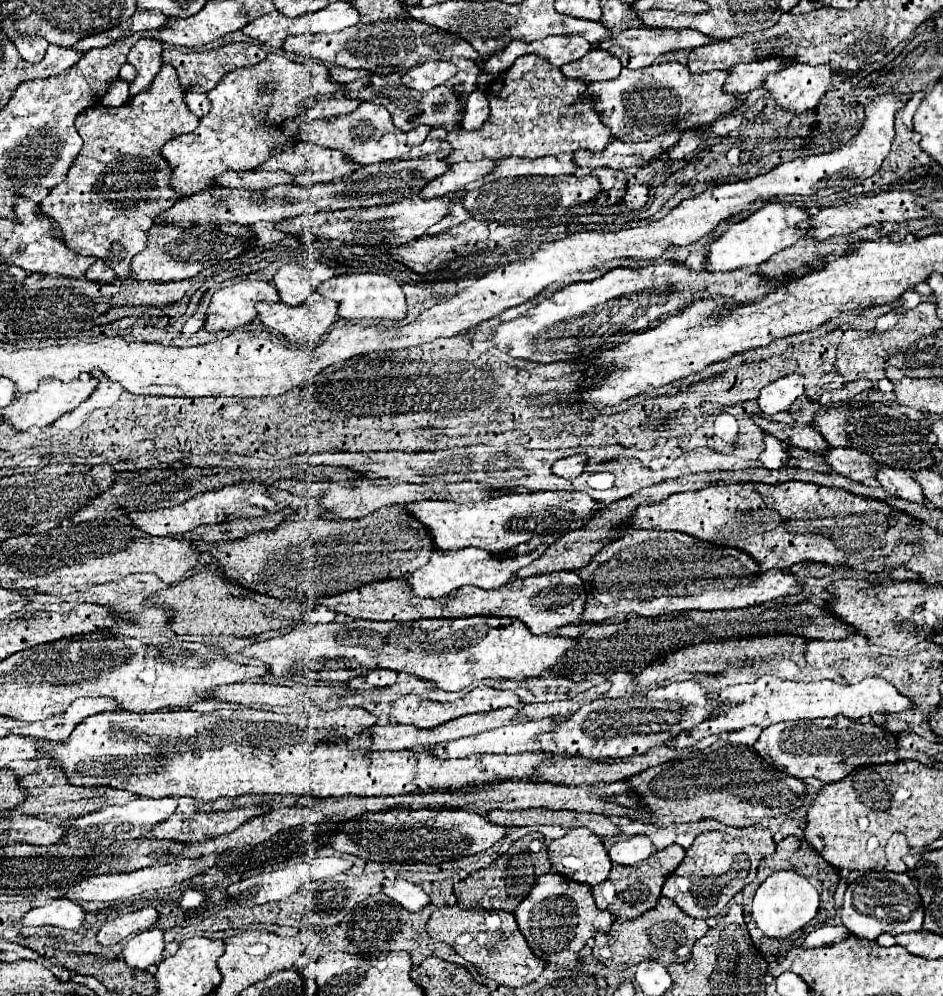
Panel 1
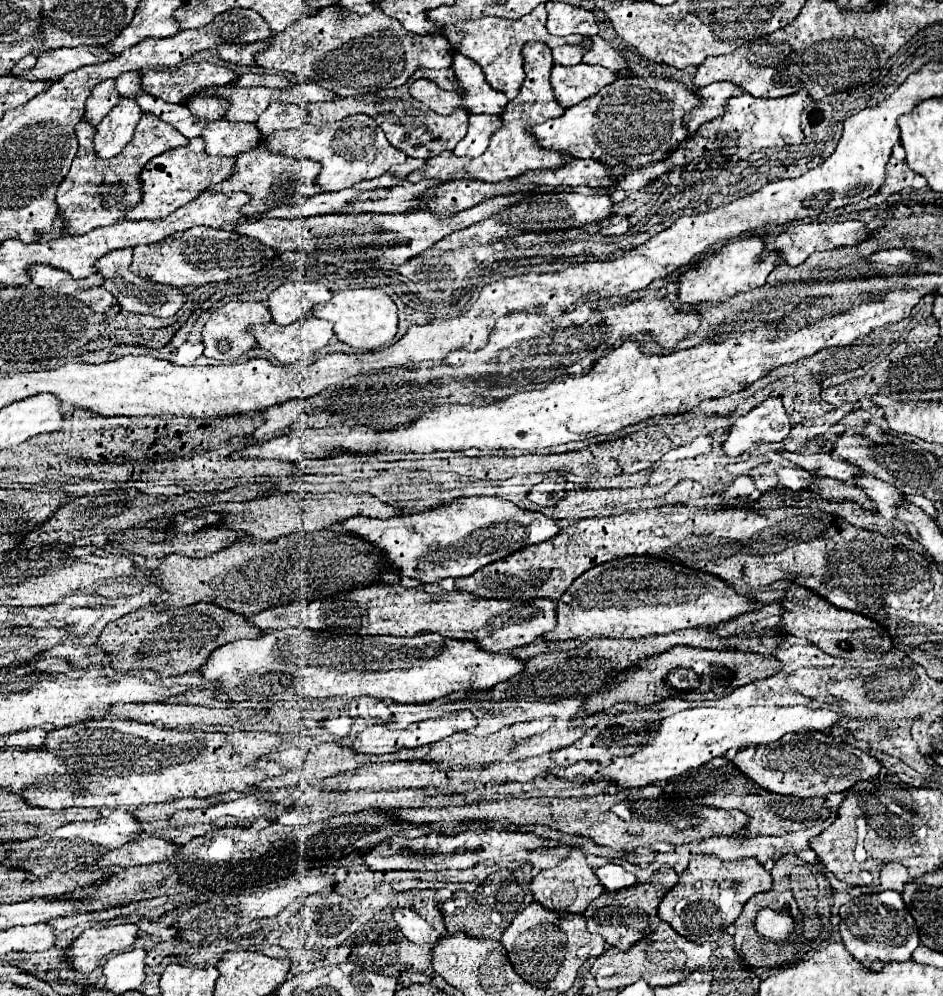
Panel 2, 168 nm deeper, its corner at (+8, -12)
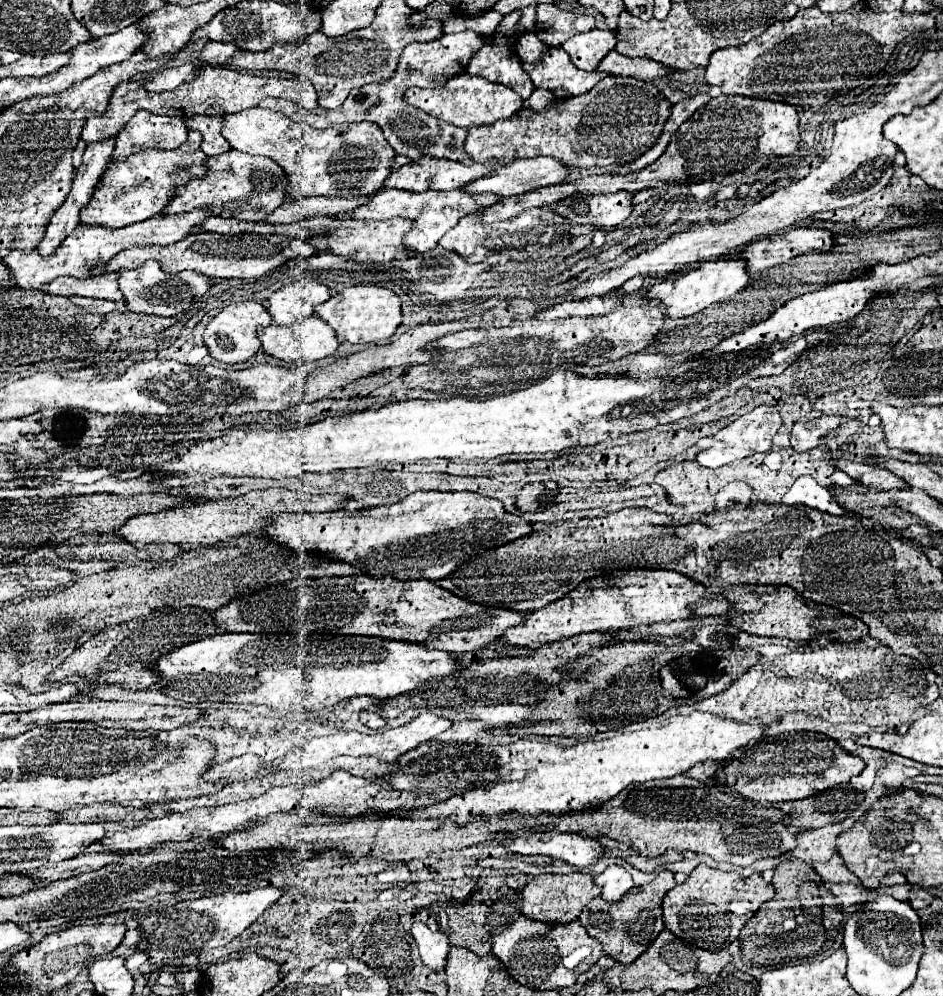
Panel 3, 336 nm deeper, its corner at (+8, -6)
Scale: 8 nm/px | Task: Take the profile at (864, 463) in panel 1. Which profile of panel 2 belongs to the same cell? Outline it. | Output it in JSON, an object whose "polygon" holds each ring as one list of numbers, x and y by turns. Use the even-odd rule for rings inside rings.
{"polygon":[[864,474,864,476,860,476,858,480,854,480,854,484,856,484,858,488,862,488,862,490,866,492,866,496,868,496,872,502,876,502,876,504,888,504,888,506,896,508,896,506,900,506,902,502,906,502,906,496,904,496,898,488,894,488,892,484,886,484,886,482,882,482,882,480,874,478,874,476]]}

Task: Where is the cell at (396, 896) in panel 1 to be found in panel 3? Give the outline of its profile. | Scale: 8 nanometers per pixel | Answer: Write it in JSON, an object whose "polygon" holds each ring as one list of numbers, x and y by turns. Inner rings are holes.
{"polygon":[[424,922,412,924,412,936,420,950,420,958,432,970,440,970,446,966,446,956,450,950,448,936,442,930,430,930]]}

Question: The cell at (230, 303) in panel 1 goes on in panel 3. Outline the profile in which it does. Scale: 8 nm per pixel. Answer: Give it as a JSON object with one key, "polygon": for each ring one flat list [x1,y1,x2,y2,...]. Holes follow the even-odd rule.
{"polygon":[[234,302,226,306,220,314,216,314,210,324,204,330,204,344,210,350,210,356,224,362,224,364,238,364,248,358,252,358,260,350,260,340,256,336,258,326,268,326,270,324,270,314,268,310,258,304,258,302]]}

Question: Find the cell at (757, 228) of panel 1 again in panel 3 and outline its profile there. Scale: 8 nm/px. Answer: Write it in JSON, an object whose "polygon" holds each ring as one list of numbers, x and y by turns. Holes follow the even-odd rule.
{"polygon":[[732,258,732,260,710,260,710,262,702,262,696,270,672,280,660,280,656,282,646,296,648,298,658,298,660,304,664,304,664,310,668,316,672,318,684,318,684,316,692,316,702,312,704,308,708,308,714,302,726,300,734,294,738,294,746,284,750,282,750,274,746,270,746,262,742,262,740,258]]}

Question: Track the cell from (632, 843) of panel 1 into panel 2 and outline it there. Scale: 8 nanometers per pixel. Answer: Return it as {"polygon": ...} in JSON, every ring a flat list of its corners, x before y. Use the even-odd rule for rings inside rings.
{"polygon":[[606,864,598,870,594,870,600,884,608,890,608,892,618,892,618,890,624,890,624,888,632,888,638,880,636,876,632,876,630,872,626,872,622,866,618,864]]}

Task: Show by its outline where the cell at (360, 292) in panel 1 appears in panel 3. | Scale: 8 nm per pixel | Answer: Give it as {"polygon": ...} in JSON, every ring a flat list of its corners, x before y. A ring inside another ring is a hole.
{"polygon":[[350,286,332,296,330,300,322,302,314,310,316,316,326,320,334,330,340,342,350,344,382,344,388,342,390,336,396,332,398,324,402,322,400,298,382,286]]}

